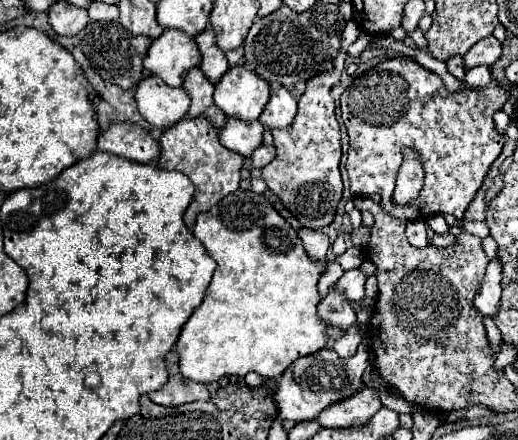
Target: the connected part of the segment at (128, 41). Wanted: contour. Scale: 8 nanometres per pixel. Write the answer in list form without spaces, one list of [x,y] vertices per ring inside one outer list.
[[[118,21],[112,23],[88,23],[84,29],[84,53],[90,61],[90,65],[96,69],[96,73],[110,83],[120,85],[122,89],[132,89],[138,85],[138,81],[146,79],[150,73],[148,69],[144,69],[142,61],[146,57],[146,51],[150,47],[150,39],[148,37],[134,37],[130,35],[130,31],[126,27],[122,27]]]

